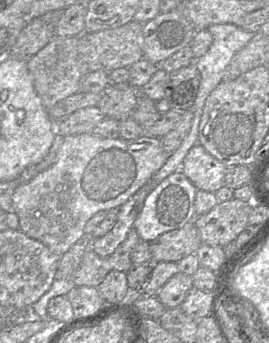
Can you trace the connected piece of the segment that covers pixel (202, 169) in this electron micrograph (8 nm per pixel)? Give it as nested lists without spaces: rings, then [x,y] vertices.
[[[199,143],[188,151],[181,171],[197,190],[215,193],[224,186],[226,166],[209,154]]]

